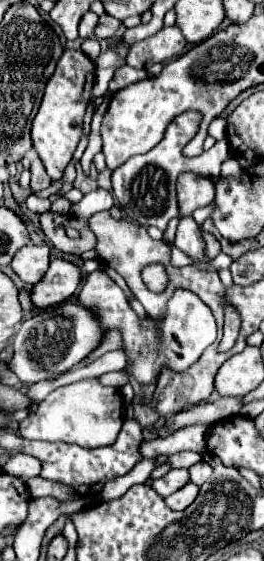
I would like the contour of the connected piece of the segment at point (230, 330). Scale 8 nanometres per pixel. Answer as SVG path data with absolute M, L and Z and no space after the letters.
M225 303L225 305L227 305L227 309L225 309L225 329L223 329L223 339L221 339L219 351L227 351L235 345L237 335L239 335L239 325L241 325L239 313L231 307L231 303Z

